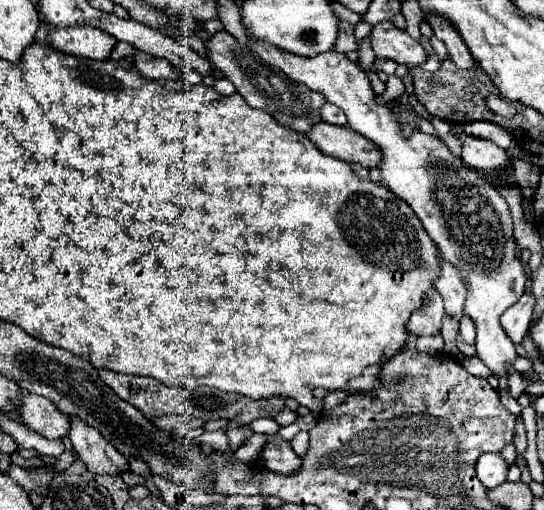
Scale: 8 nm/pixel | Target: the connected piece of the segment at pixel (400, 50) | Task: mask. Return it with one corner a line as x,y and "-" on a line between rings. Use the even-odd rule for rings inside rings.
391,21
382,22
378,28
380,32
370,33
372,48
378,58
388,58
404,66
424,64
428,60
428,54
422,44
414,40
406,30
396,28

